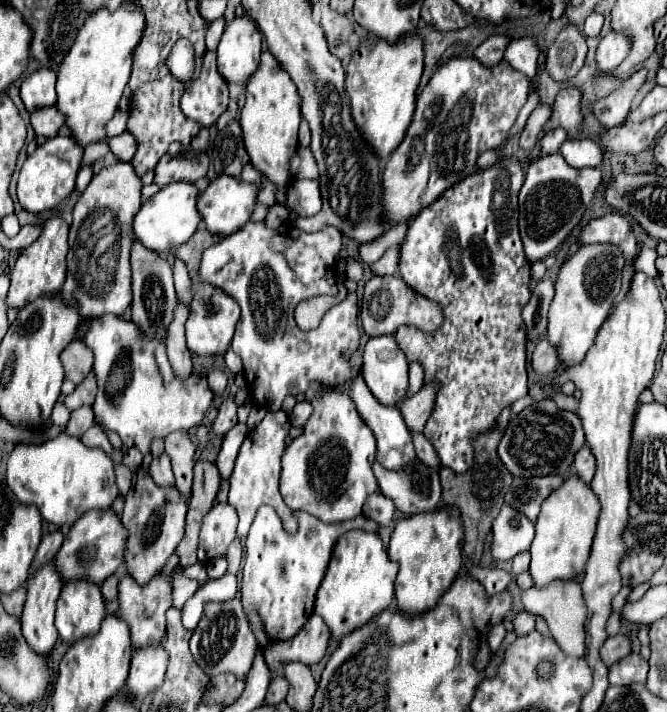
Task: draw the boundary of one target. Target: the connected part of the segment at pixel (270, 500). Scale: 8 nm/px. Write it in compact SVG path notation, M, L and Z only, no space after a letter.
M285 411L267 413L265 419L247 433L239 455L235 459L235 469L229 479L229 505L233 505L239 513L239 527L237 537L239 539L247 536L250 526L255 518L256 512L261 505L273 505L277 509L279 517L289 525L291 529L297 527L297 517L293 515L293 509L289 509L279 493L279 475L281 475L281 455L287 449L287 439L291 431L291 419Z

